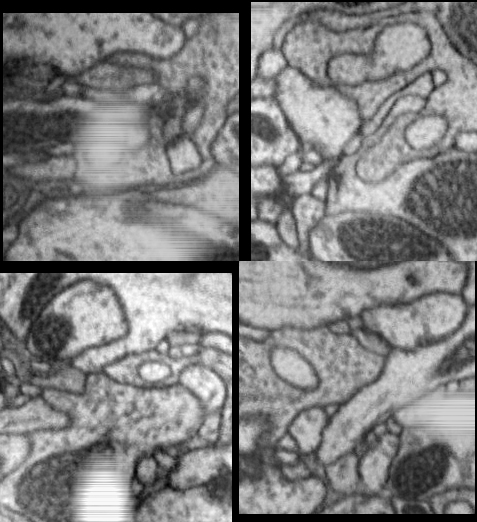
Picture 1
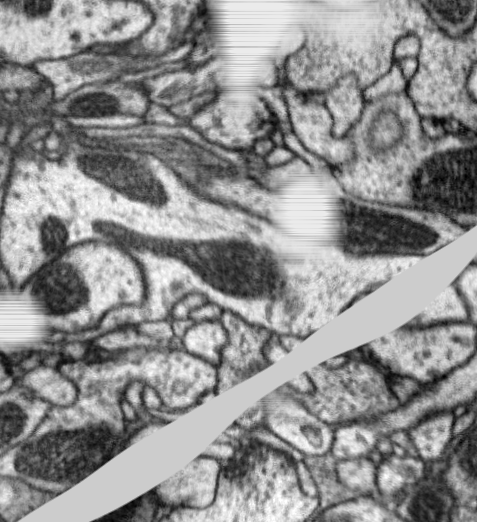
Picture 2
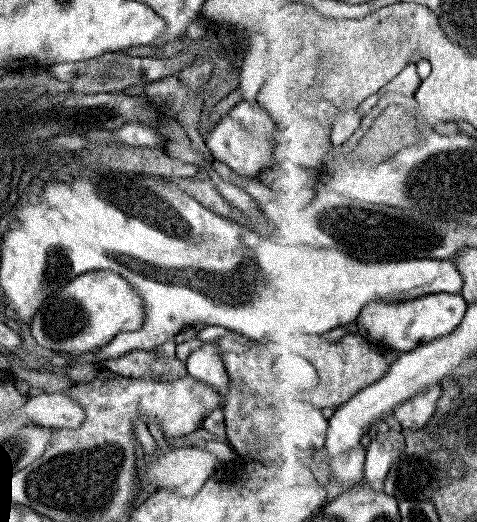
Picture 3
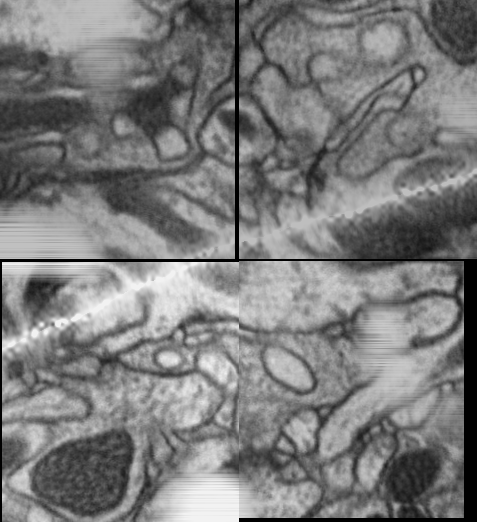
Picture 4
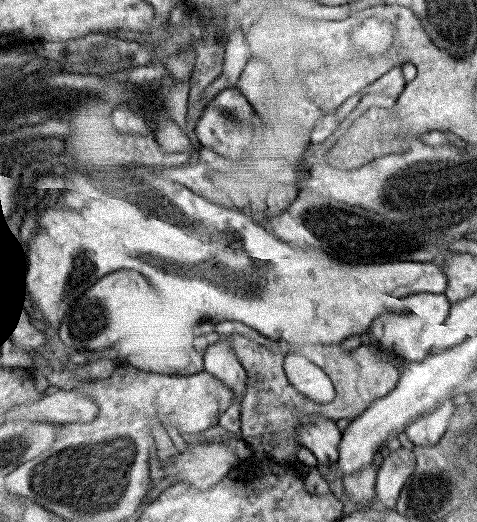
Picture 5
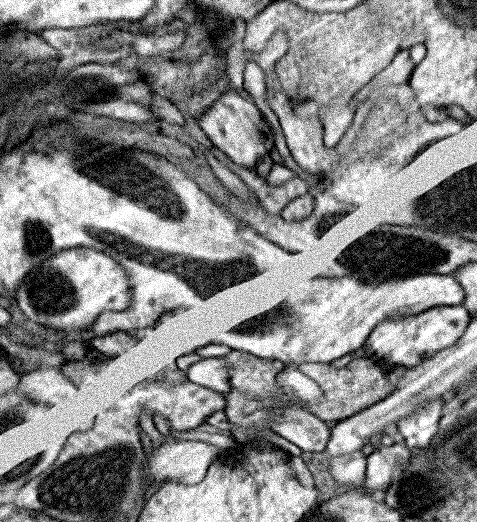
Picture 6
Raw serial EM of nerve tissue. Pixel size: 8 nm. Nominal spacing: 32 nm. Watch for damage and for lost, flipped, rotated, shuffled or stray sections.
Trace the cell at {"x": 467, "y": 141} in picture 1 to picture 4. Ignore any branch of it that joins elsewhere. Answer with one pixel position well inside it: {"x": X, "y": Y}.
{"x": 447, "y": 138}

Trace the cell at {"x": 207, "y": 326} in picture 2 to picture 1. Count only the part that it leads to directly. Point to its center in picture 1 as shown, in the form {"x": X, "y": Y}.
{"x": 211, "y": 389}

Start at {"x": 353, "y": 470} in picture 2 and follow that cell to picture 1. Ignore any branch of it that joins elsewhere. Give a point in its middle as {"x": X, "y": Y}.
{"x": 343, "y": 476}

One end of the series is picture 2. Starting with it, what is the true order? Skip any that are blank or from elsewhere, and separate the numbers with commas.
2, 6, 3, 5, 4, 1

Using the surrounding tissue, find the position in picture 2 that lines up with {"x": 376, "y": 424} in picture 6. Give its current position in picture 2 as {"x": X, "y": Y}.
{"x": 384, "y": 434}

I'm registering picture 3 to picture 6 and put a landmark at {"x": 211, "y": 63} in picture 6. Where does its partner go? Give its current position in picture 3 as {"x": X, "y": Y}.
{"x": 223, "y": 78}

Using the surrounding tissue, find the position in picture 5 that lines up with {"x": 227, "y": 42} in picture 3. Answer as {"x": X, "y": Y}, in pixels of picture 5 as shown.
{"x": 209, "y": 31}

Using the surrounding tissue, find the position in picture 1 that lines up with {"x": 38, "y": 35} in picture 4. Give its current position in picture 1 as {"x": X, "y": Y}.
{"x": 50, "y": 47}

